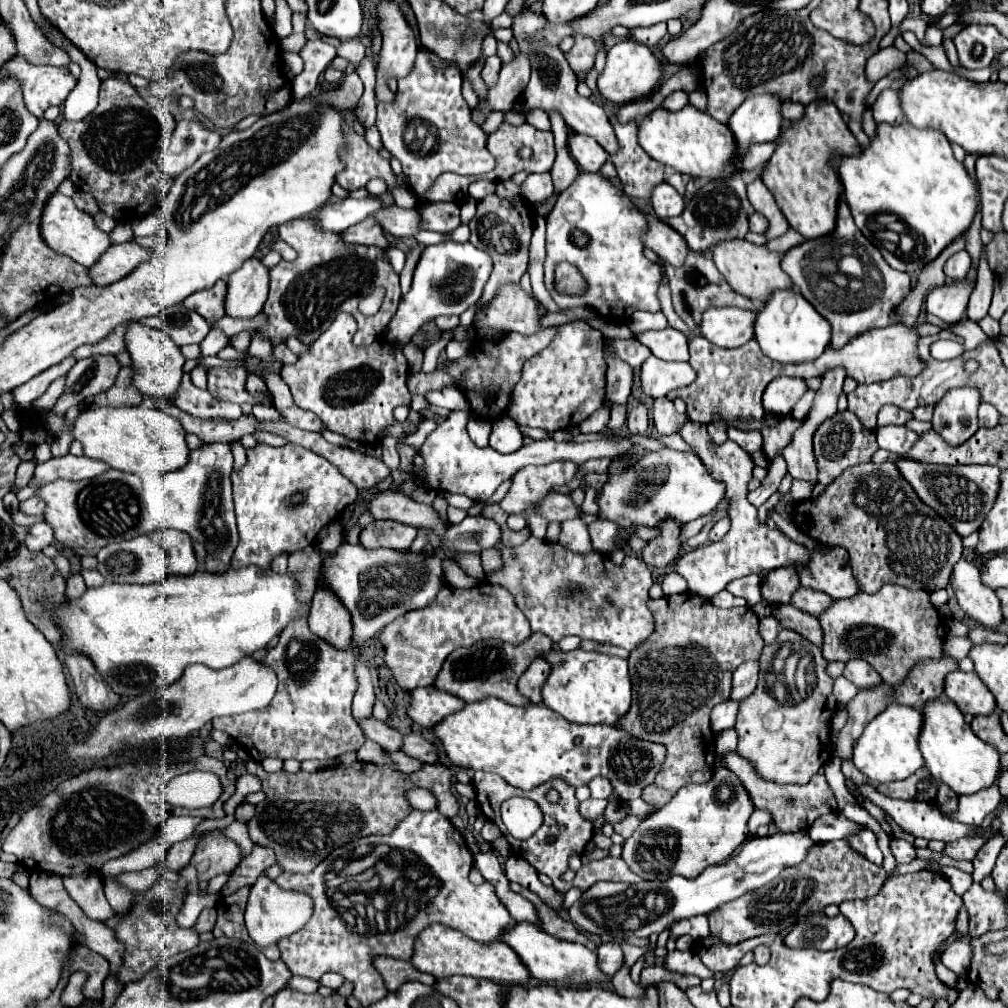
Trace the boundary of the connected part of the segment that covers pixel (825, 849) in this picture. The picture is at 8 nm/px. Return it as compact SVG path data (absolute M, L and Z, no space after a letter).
M848 841L816 843L800 865L784 869L774 881L760 887L758 891L746 893L728 905L722 905L716 909L716 913L708 913L710 937L716 937L726 945L736 945L766 933L780 935L798 917L824 911L826 905L840 905L846 899L874 897L882 889L884 881L886 871L874 863L868 863L868 859L860 857L860 853L852 851Z

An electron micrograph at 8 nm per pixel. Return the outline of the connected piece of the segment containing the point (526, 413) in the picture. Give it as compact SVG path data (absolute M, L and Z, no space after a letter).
M584 321L558 327L552 343L524 363L522 377L512 389L512 407L506 415L516 423L546 431L578 427L596 409L608 405L606 399L604 337Z

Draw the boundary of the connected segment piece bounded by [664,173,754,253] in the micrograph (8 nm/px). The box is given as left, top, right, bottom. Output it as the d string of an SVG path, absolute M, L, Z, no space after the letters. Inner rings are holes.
M734 173L726 181L710 181L706 183L686 205L682 215L664 219L670 227L674 227L688 243L690 251L706 253L712 249L712 245L718 245L720 241L732 241L732 239L744 239L748 233L748 217L754 213L748 197L746 197L746 185L740 177L740 173Z

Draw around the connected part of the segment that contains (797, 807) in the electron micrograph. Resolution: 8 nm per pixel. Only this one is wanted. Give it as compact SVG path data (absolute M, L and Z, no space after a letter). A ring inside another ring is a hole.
M726 753L726 755L720 755L718 759L722 759L728 769L738 773L738 777L744 783L744 787L748 789L756 809L772 811L772 819L774 819L774 825L778 831L784 831L784 833L796 833L796 829L808 831L810 825L814 823L814 819L818 819L824 813L836 811L836 797L834 797L832 789L828 787L826 777L820 773L814 775L808 785L778 785L778 783L764 781L762 777L758 777L758 773L752 769L752 763L744 757L740 757L738 753Z

